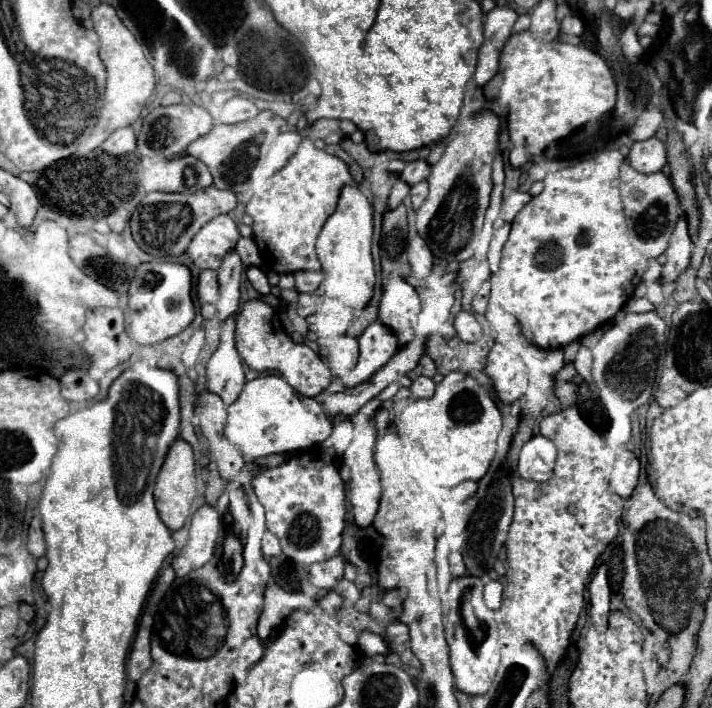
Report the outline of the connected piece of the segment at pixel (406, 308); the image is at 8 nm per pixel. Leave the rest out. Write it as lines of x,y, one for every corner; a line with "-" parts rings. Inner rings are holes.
392,276
378,304
378,322
398,338
400,346
408,346
416,338
414,324
418,314
420,298
416,290
400,276

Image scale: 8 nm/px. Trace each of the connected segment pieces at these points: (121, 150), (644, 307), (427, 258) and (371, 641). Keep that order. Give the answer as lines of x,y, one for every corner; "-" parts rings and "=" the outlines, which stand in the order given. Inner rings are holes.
130,126
112,132
102,144
102,148
108,154
126,154
126,152
132,152
136,146
138,146
138,140
136,140
136,134
=
632,298
632,300
628,300
626,310
632,310
632,312
648,312
648,310
654,310
654,304
652,302
644,302
644,298
=
414,236
408,244
408,260
412,266
412,274
418,278
424,278
432,268
432,254
426,246
426,242
420,236
=
364,632
362,634
362,652
370,654
370,656
380,654
380,652
384,652
384,644
382,644
382,640
378,636
374,636
370,632

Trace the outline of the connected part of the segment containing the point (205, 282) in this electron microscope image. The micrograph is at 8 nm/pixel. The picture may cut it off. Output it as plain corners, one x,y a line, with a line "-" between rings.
202,270
200,284
198,284
198,296
202,302
216,302
216,298
220,298
220,284
218,284
216,270

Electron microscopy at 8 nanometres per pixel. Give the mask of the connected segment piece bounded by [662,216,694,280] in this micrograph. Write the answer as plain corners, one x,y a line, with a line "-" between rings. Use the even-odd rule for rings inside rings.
682,216
670,236
670,246
666,250
668,254
668,262
664,264
664,278
666,280
674,280
678,278
690,264
692,260
692,238
690,238
690,224
688,218

